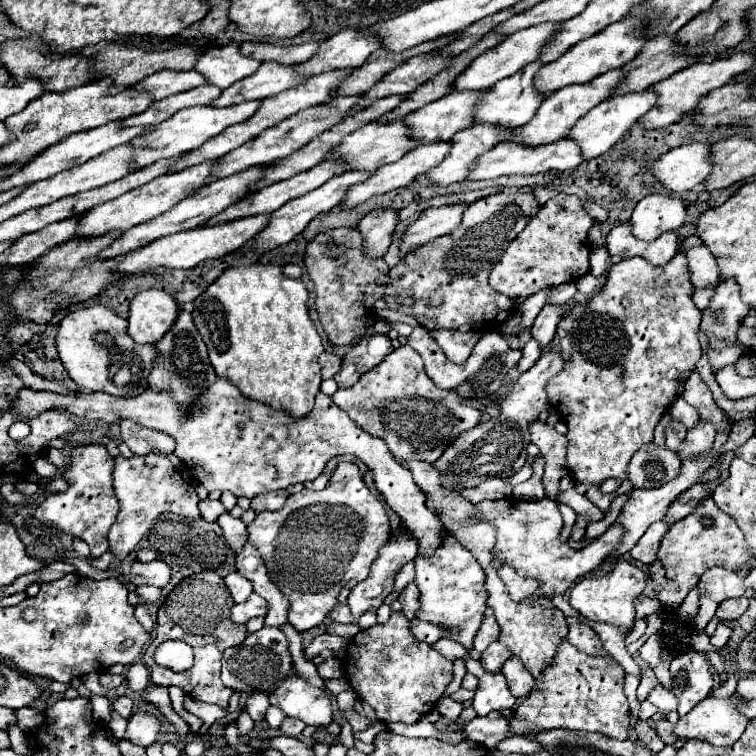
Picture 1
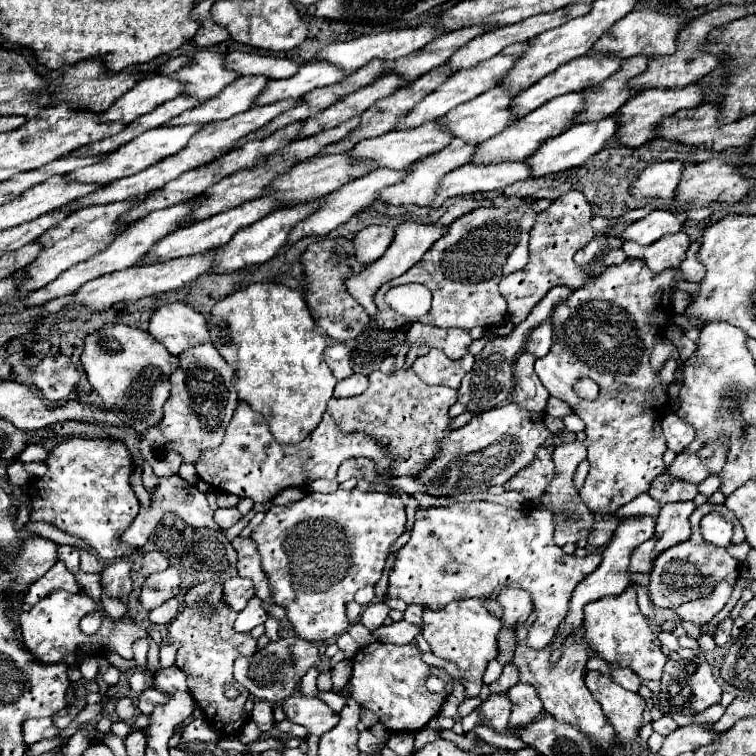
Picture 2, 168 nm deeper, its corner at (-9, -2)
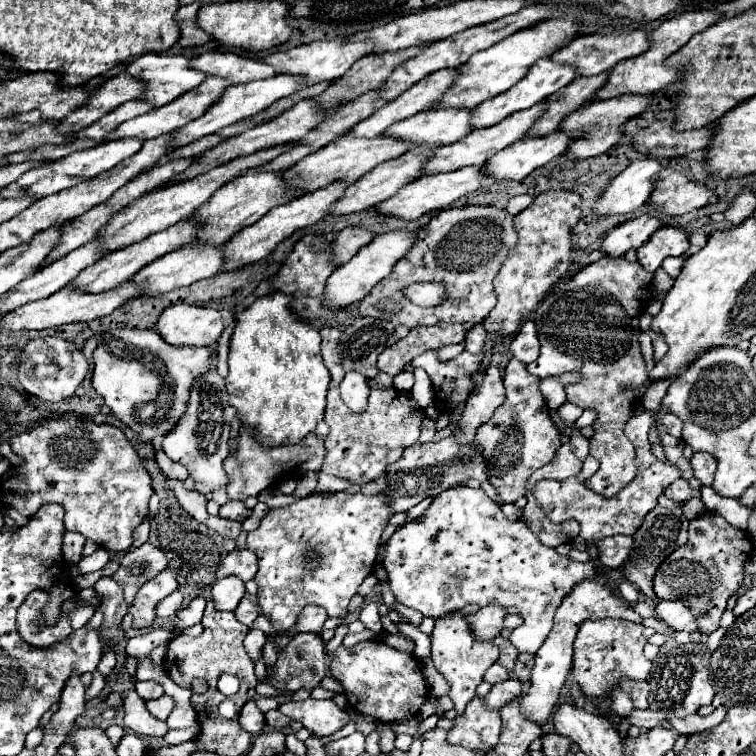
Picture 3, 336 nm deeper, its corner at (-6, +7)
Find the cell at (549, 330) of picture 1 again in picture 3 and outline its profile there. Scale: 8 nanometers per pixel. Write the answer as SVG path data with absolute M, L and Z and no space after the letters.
M526 321L520 331L516 333L516 337L510 343L510 353L514 355L514 359L518 359L520 363L528 365L530 361L538 359L540 353L540 343L536 337L536 327L532 321Z

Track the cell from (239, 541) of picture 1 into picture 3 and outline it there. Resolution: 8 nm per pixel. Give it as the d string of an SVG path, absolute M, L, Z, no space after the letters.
M248 549L232 551L232 553L226 555L222 565L218 567L216 581L224 579L224 577L230 577L230 575L240 577L242 581L250 581L250 579L254 579L256 571L258 571L258 559L254 557L254 553L250 553Z

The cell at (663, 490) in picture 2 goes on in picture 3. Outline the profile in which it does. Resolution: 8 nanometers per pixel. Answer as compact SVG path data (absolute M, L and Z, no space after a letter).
M678 479L678 481L674 481L670 487L664 489L664 495L666 495L668 499L674 499L674 501L688 501L688 499L692 499L694 495L698 495L698 491L690 489L690 485L688 485L686 479Z

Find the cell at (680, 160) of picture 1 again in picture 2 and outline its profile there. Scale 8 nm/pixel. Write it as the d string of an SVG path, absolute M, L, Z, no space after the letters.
M667 160L647 166L631 186L633 196L657 196L657 198L675 198L681 174L689 162Z

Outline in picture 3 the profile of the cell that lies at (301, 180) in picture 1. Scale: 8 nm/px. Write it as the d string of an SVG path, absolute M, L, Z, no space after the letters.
M180 221L172 227L168 227L166 231L160 231L160 233L146 237L140 243L134 243L130 247L124 247L124 249L118 249L118 251L112 251L112 253L106 253L94 265L82 269L82 273L78 273L78 277L74 277L74 281L70 281L68 287L74 285L74 289L78 289L82 293L104 293L108 289L114 289L122 281L128 281L134 273L138 273L138 269L142 269L150 261L154 261L154 259L158 259L158 257L162 257L162 255L166 255L174 249L180 249L182 245L192 243L196 239L196 231L198 231L198 225L194 221Z

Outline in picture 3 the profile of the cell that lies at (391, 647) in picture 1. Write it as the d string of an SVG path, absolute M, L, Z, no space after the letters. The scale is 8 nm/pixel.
M364 641L352 649L340 645L332 655L330 673L344 687L350 709L362 715L370 715L382 723L416 717L428 697L428 687L422 677L418 659L410 653L392 649L382 641Z

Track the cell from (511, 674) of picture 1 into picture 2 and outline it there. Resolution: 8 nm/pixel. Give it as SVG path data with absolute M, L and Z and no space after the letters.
M517 682L511 690L509 690L509 698L515 704L513 706L513 714L509 724L511 726L521 726L521 722L531 722L533 718L537 718L543 710L541 700L537 698L537 690L531 684L525 682Z

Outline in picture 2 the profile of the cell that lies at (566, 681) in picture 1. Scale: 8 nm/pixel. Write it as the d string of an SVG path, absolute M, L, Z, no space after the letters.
M587 670L585 684L601 704L607 722L615 730L615 738L621 744L631 744L643 726L645 702L641 696L617 686L609 676L603 676L597 670Z

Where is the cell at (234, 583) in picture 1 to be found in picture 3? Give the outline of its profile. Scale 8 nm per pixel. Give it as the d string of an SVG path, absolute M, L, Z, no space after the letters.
M224 577L222 581L216 581L212 587L212 601L218 611L234 611L242 597L246 595L244 581L238 577Z

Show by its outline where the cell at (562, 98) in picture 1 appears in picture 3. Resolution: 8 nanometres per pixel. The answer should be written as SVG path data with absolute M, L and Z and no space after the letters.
M538 103L530 109L524 109L524 111L516 111L512 113L510 117L506 117L504 121L492 125L492 127L486 127L486 129L474 129L468 133L468 137L452 143L452 145L444 145L444 147L436 147L434 153L430 153L426 165L422 167L422 175L436 175L436 173L448 173L448 171L456 171L456 169L462 169L462 167L468 167L468 165L482 165L486 161L486 157L506 149L506 145L512 145L514 141L522 139L526 135L526 131L534 125L534 121L542 115L542 109L546 109L546 103Z

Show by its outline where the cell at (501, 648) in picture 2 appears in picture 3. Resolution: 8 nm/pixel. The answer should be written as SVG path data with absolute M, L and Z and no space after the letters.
M504 641L504 643L500 645L500 657L498 657L498 663L504 665L508 671L512 671L516 657L518 657L518 649L510 647L510 641Z

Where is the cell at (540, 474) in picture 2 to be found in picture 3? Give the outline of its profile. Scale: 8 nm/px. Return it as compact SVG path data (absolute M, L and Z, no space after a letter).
M510 359L502 381L506 387L506 401L496 409L488 423L478 427L474 437L474 445L486 461L488 481L500 493L498 505L514 503L518 497L524 497L528 477L536 469L548 465L560 447L560 431L552 423L550 409L538 389L540 379L530 375L526 365Z

